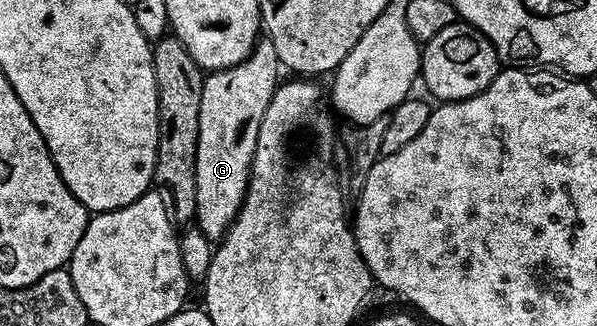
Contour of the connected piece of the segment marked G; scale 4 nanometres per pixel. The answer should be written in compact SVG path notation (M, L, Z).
M264 36L257 41L246 60L225 70L213 70L204 79L202 112L198 112L194 222L210 239L219 240L227 234L244 203L258 128L262 124L262 116L266 116L266 108L281 78L282 67L278 52L274 52L274 44Z

